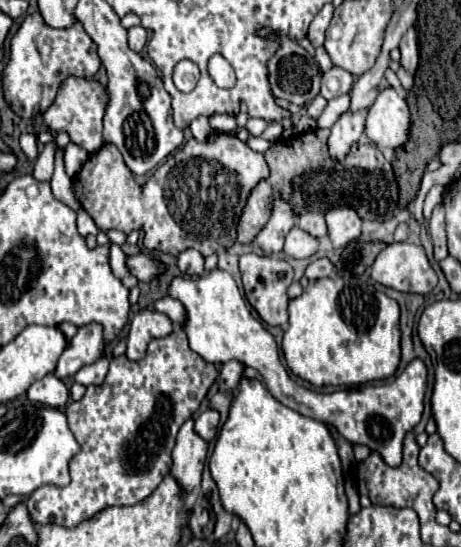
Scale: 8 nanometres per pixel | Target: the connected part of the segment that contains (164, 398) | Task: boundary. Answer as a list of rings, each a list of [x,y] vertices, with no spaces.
[[[174,325],[174,331],[168,337],[152,339],[148,353],[140,361],[128,361],[126,355],[114,357],[110,371],[102,385],[86,387],[86,395],[80,401],[72,401],[66,407],[68,425],[80,443],[82,451],[70,461],[70,485],[52,487],[44,485],[28,497],[28,513],[36,525],[62,525],[76,527],[82,521],[94,517],[98,511],[114,505],[136,505],[144,501],[168,475],[172,465],[172,447],[180,425],[194,415],[200,407],[200,401],[206,397],[210,385],[214,383],[218,371],[212,363],[206,363],[198,353],[188,347],[188,337],[180,325]]]

